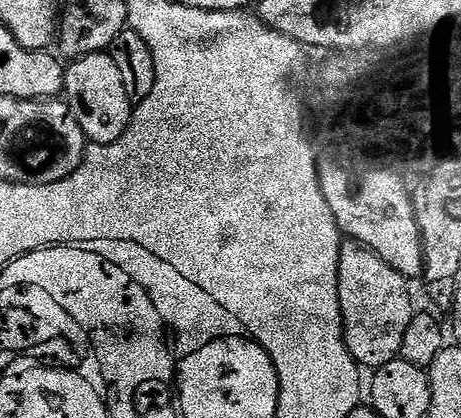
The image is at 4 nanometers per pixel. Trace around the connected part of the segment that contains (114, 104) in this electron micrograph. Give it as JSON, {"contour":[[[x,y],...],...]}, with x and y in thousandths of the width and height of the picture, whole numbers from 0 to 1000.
{"contour":[[[206,124],[200,134],[180,134],[171,144],[148,151],[137,177],[137,218],[141,244],[154,258],[158,282],[176,301],[197,344],[243,344],[271,321],[284,299],[289,242],[271,225],[271,194],[262,187],[262,167],[254,167],[254,148],[232,124]]]}

